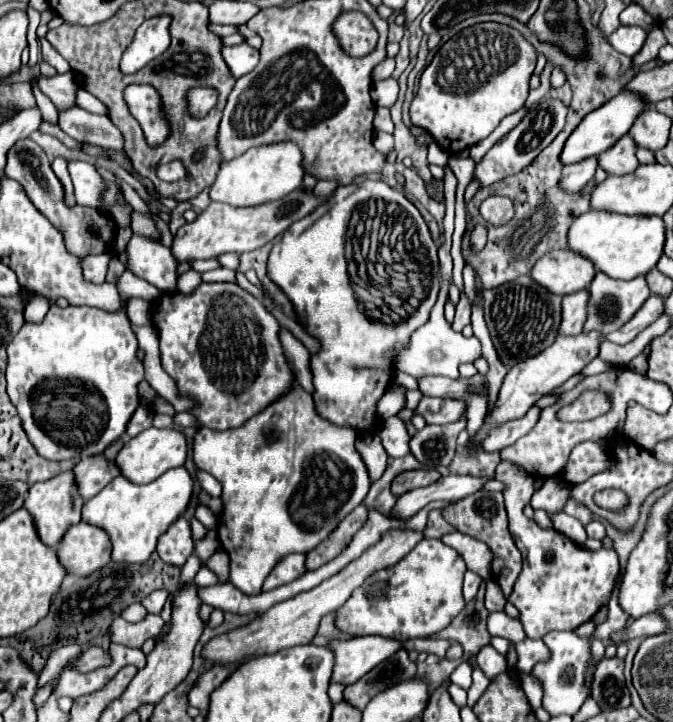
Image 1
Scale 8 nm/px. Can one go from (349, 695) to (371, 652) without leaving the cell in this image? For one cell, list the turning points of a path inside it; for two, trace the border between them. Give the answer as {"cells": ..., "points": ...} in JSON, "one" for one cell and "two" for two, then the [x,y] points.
{"cells":"two","points":[[347,687],[358,682],[360,678],[363,678],[376,666],[384,663],[384,660],[391,658],[398,650],[405,647]]}

